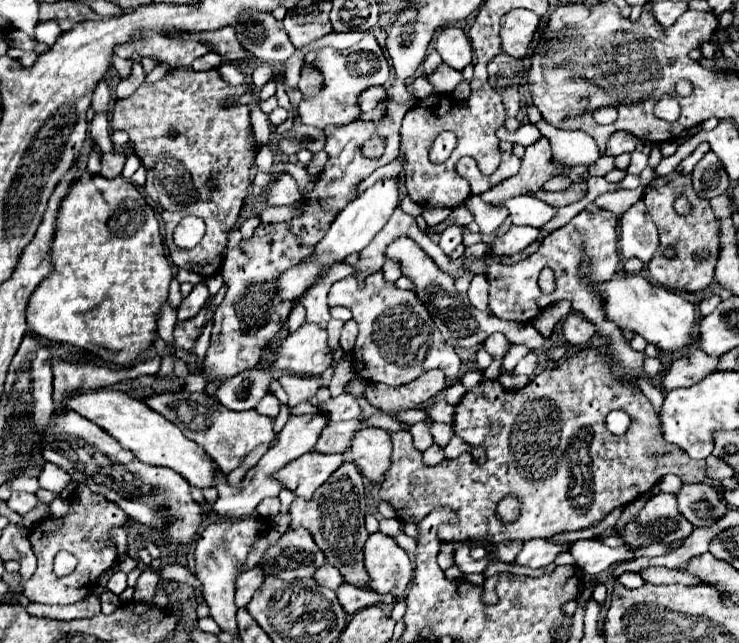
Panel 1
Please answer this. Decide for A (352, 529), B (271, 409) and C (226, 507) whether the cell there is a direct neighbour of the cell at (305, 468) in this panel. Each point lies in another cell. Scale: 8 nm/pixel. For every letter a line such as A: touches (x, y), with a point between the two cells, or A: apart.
A: touches (321, 484)
B: apart
C: touches (287, 465)

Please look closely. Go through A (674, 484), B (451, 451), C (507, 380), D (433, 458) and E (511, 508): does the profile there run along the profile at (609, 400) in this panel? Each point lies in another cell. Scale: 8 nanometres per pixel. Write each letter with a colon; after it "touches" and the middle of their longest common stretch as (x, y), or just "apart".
A: touches (672, 474)
B: touches (462, 439)
C: touches (509, 390)
D: touches (426, 462)
E: touches (519, 512)

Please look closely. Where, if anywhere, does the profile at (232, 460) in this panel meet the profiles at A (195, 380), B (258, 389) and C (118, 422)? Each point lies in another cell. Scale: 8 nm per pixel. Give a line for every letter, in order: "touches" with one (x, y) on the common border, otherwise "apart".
A: touches (192, 392)
B: touches (229, 408)
C: touches (180, 430)

